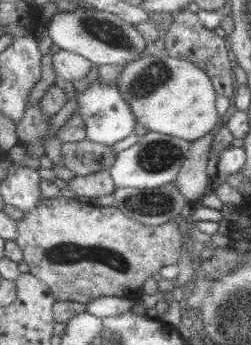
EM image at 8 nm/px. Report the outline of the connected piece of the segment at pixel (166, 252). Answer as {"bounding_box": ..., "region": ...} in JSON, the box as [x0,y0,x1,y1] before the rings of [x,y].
{"bounding_box":[16,196,183,304],"region":[[[64,196],[44,198],[41,205],[38,205],[38,208],[39,209],[36,209],[35,211],[30,211],[29,213],[24,214],[24,217],[19,220],[19,237],[16,241],[25,252],[25,261],[31,267],[31,273],[40,277],[41,281],[47,282],[48,286],[52,289],[52,292],[59,301],[76,301],[78,303],[87,304],[92,301],[92,299],[100,297],[100,295],[114,295],[116,297],[124,298],[132,297],[132,299],[134,299],[134,293],[140,291],[143,283],[148,278],[152,278],[153,275],[158,274],[160,269],[164,266],[178,265],[183,253],[183,235],[182,231],[179,229],[179,221],[170,221],[163,225],[156,226],[143,225],[142,223],[127,217],[122,210],[117,209],[116,207],[89,205]]]}

